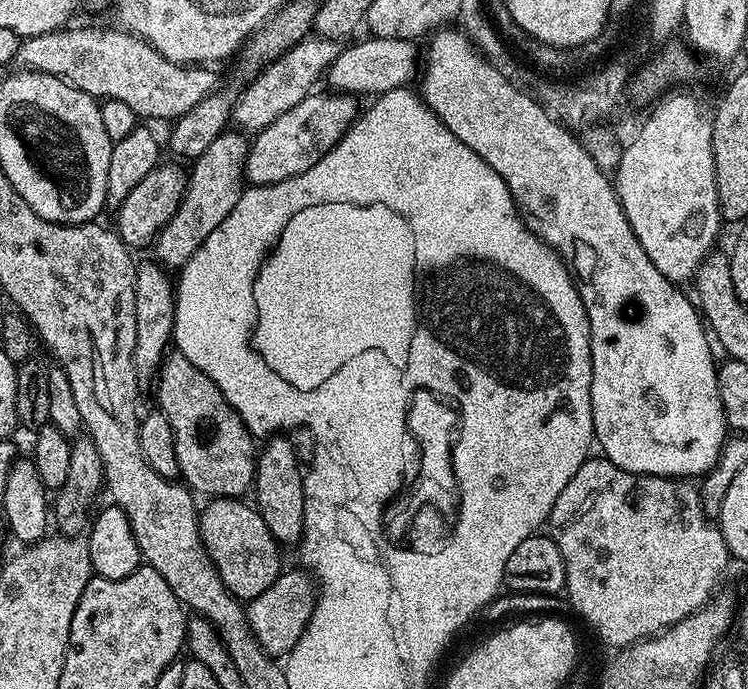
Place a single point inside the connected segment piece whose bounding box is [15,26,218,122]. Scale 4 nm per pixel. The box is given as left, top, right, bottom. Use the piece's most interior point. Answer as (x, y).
(103, 62)

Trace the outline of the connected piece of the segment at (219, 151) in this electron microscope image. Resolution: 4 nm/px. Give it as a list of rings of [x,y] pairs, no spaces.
[[[225,130],[218,138],[214,138],[214,142],[210,142],[210,146],[206,146],[206,150],[202,150],[200,156],[191,161],[184,185],[184,197],[180,199],[178,210],[174,210],[166,226],[157,232],[154,241],[155,259],[165,269],[183,268],[194,250],[198,250],[198,246],[202,246],[202,242],[210,238],[211,232],[218,230],[218,225],[226,218],[226,214],[230,214],[230,210],[238,206],[238,198],[246,187],[244,163],[249,147],[247,135],[236,130]]]

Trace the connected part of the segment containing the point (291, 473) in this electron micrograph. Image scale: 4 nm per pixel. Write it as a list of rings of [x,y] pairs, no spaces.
[[[273,435],[265,439],[263,444],[256,457],[254,507],[280,546],[299,545],[300,537],[304,534],[304,472],[300,459],[296,457],[296,448],[287,435]]]

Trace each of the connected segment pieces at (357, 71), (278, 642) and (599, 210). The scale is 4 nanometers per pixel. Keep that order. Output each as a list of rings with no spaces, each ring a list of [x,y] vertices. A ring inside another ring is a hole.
[[[372,36],[367,39],[357,39],[352,42],[357,42],[357,44],[349,43],[341,47],[339,54],[327,70],[327,87],[338,92],[347,92],[349,96],[357,98],[363,98],[363,96],[375,98],[395,88],[411,85],[412,75],[414,75],[414,80],[418,72],[418,56],[416,60],[415,48],[417,45],[411,40],[399,40],[398,38]]]
[[[281,571],[276,581],[268,589],[264,590],[262,594],[258,594],[254,599],[247,601],[248,625],[267,656],[287,657],[288,653],[294,650],[298,638],[302,638],[312,617],[318,588],[313,577],[307,571],[299,571]]]
[[[448,26],[443,30],[431,33],[428,42],[428,57],[425,60],[423,57],[422,75],[419,77],[419,80],[421,79],[420,88],[418,87],[420,99],[448,127],[450,134],[454,134],[462,142],[466,142],[466,146],[470,146],[470,150],[474,150],[474,154],[478,154],[478,158],[485,160],[503,178],[510,190],[513,202],[515,202],[517,209],[522,213],[532,231],[544,243],[549,244],[574,273],[576,289],[582,298],[586,318],[590,322],[592,431],[595,443],[598,448],[604,451],[601,453],[610,462],[614,462],[614,466],[618,466],[627,472],[633,472],[633,474],[671,476],[673,478],[703,478],[707,476],[708,471],[718,462],[720,451],[726,437],[729,435],[730,429],[722,410],[722,398],[718,394],[718,378],[716,377],[718,364],[717,361],[712,361],[712,348],[708,345],[710,336],[706,331],[705,321],[702,319],[697,305],[691,299],[688,301],[688,296],[684,293],[685,289],[667,280],[662,274],[662,270],[658,270],[658,266],[654,266],[654,262],[646,254],[646,250],[642,250],[642,246],[626,218],[624,208],[616,196],[616,189],[609,173],[595,164],[594,158],[591,157],[583,143],[577,138],[575,140],[571,136],[573,133],[560,120],[543,108],[538,101],[510,86],[506,82],[506,78],[491,65],[484,53],[477,49],[476,45],[470,41],[464,32]]]

